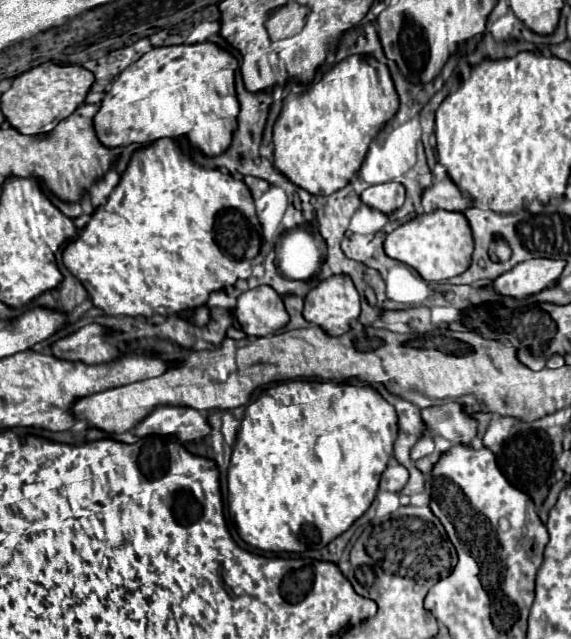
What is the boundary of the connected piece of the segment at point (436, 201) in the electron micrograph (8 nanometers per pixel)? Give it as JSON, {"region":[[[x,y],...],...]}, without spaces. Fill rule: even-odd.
{"region":[[[443,179],[439,183],[433,183],[431,189],[423,193],[423,209],[425,213],[431,213],[435,209],[447,209],[447,211],[465,211],[473,207],[473,199],[463,195],[459,187],[451,179]]]}

